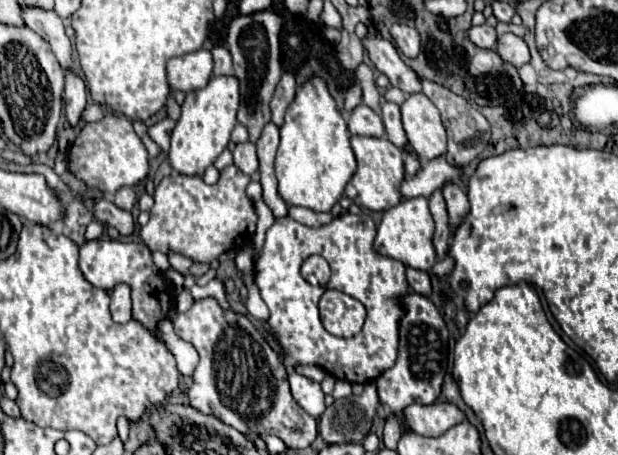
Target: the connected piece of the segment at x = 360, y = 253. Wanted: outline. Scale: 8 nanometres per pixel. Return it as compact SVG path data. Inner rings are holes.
M362 212L360 216L338 216L320 228L308 228L290 216L284 216L266 232L266 248L254 264L254 282L270 310L268 324L280 340L284 366L290 372L296 364L316 364L338 380L364 384L376 380L382 370L394 366L398 356L398 328L406 314L402 298L410 292L410 286L404 276L404 266L380 256L372 248L374 234L376 226L368 212ZM312 254L320 254L332 268L328 288L342 290L364 304L368 316L360 336L336 338L324 330L318 314L318 300L324 294L324 288L308 284L300 274L302 262Z

